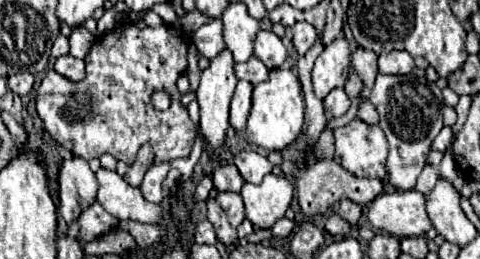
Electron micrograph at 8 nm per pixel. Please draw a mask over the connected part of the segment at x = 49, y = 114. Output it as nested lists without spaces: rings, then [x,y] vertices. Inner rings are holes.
[[[121,23],[111,33],[103,35],[93,43],[89,53],[85,55],[87,75],[79,83],[69,81],[67,77],[59,75],[55,69],[49,69],[37,89],[37,113],[45,123],[45,129],[51,137],[73,155],[89,161],[101,157],[103,153],[113,155],[125,163],[135,163],[135,155],[139,147],[145,143],[153,149],[153,161],[165,163],[177,157],[189,157],[191,147],[195,143],[197,127],[191,121],[187,107],[181,105],[181,93],[177,91],[177,77],[187,69],[187,45],[181,41],[181,33],[169,25],[161,25],[157,29],[143,27],[139,29],[133,23]],[[155,89],[167,89],[173,95],[173,103],[169,111],[155,111],[151,107],[151,93]]]

